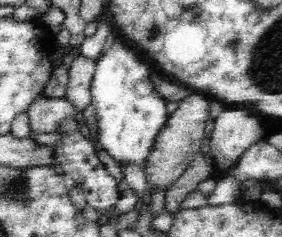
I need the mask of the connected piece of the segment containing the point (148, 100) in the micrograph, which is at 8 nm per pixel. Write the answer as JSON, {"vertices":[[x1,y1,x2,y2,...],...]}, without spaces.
{"vertices":[[113,39,112,45,96,60,90,93,98,124,97,138,101,148,121,166,133,163,145,168,170,117,166,98,149,83,152,73,151,65,135,56,121,40]]}

